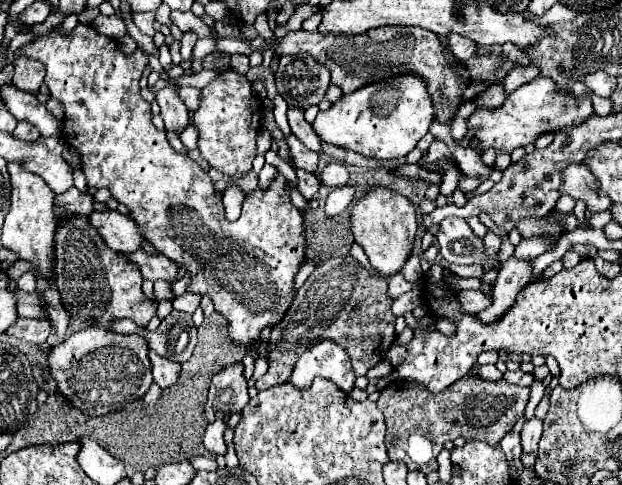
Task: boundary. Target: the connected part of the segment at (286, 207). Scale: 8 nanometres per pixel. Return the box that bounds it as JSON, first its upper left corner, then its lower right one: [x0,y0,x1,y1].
[16,24,306,358]

